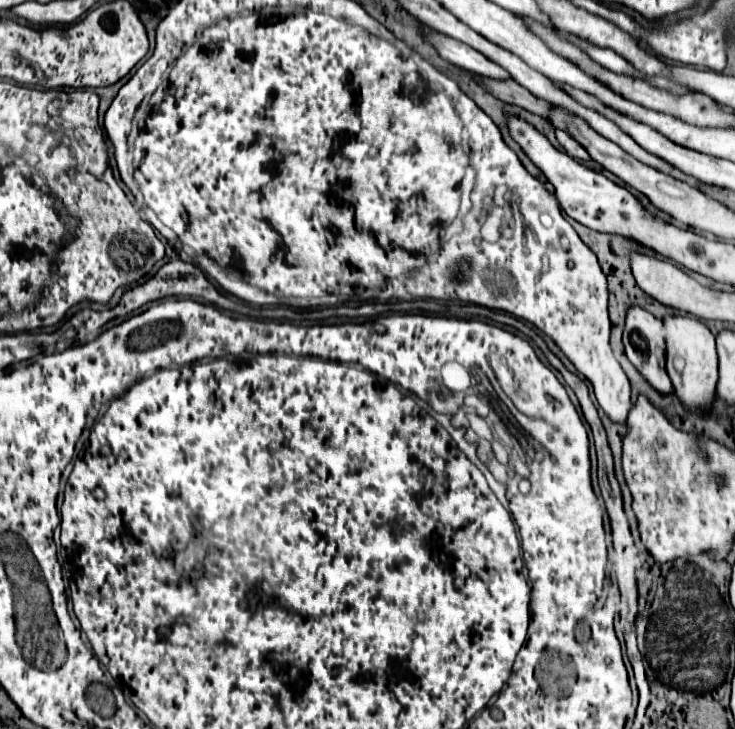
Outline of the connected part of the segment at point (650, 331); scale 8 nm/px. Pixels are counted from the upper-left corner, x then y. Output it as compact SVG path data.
M628 307L626 311L626 327L624 327L624 349L630 363L648 379L648 383L660 393L672 393L672 381L666 373L666 351L662 337L662 321L650 315L650 311L642 307Z

